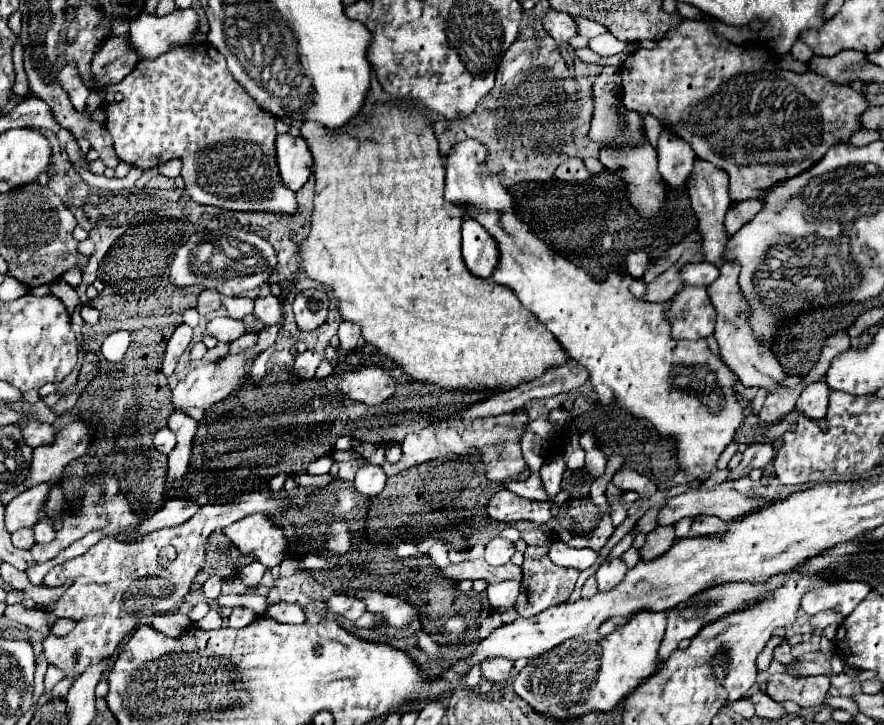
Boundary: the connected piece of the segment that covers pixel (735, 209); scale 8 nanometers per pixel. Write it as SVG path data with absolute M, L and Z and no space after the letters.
M750 199L750 201L742 201L742 203L732 205L726 215L728 233L736 233L742 227L742 223L746 225L746 221L750 221L760 211L760 207L762 207L760 199Z

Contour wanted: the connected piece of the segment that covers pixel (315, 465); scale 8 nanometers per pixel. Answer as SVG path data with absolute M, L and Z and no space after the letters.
M324 455L324 457L316 459L316 461L312 461L312 463L308 465L308 475L326 475L326 473L330 471L332 463L334 463L334 461L332 461L330 455Z

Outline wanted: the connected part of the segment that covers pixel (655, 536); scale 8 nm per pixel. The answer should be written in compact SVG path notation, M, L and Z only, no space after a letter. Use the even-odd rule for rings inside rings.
M658 527L652 533L648 533L646 537L646 545L640 549L642 559L656 559L658 555L666 553L670 549L670 545L674 545L676 541L676 533L674 527Z

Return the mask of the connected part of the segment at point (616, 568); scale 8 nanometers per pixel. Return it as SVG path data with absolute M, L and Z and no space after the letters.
M612 557L604 561L596 571L598 587L604 591L610 587L616 587L624 579L624 575L626 575L626 563L622 563L622 557Z

